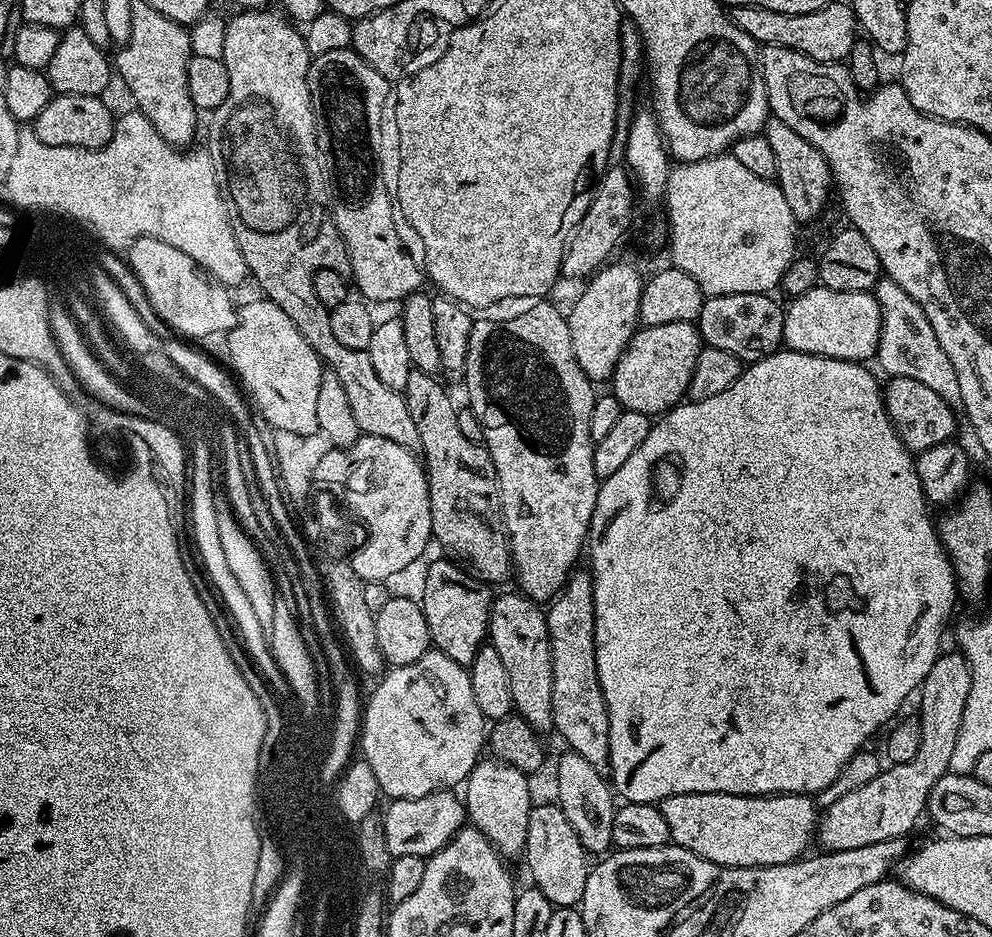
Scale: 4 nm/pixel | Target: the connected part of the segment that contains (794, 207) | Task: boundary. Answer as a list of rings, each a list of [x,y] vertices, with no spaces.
[[[775,118],[769,119],[762,129],[762,135],[766,142],[770,142],[770,147],[774,149],[774,166],[776,175],[774,177],[782,190],[782,198],[790,205],[790,214],[801,225],[808,224],[811,220],[816,220],[824,212],[824,207],[828,204],[828,195],[833,195],[834,181],[832,172],[828,169],[826,158],[802,134],[790,130],[786,122]]]

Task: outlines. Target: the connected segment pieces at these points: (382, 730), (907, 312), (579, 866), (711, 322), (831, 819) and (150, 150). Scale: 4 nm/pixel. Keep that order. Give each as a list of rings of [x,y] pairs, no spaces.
[[[429,650],[410,666],[389,667],[378,683],[362,708],[358,744],[364,747],[362,758],[374,770],[381,793],[392,800],[409,800],[463,785],[486,748],[486,721],[482,710],[478,710],[478,702],[474,702],[468,668],[454,662],[454,658],[446,658],[446,654]]]
[[[883,277],[874,289],[874,295],[879,302],[883,314],[882,334],[879,338],[879,350],[876,362],[889,377],[906,377],[920,382],[934,390],[940,398],[953,408],[961,405],[961,390],[959,389],[958,376],[954,366],[950,366],[950,358],[938,343],[926,314],[910,294],[896,282]]]
[[[533,803],[522,856],[523,859],[528,859],[528,872],[532,875],[531,883],[538,890],[542,890],[542,894],[546,894],[550,903],[556,908],[571,908],[579,905],[586,890],[590,856],[584,851],[582,842],[578,842],[578,834],[574,834],[574,826],[570,826],[559,804]]]
[[[763,292],[754,294],[722,294],[707,297],[700,311],[700,339],[709,348],[726,350],[742,362],[755,362],[773,356],[784,344],[784,313],[776,300]]]
[[[945,651],[930,666],[930,674],[918,689],[920,696],[920,725],[922,746],[910,762],[889,763],[885,772],[869,778],[865,784],[844,792],[828,809],[823,809],[818,820],[818,844],[820,848],[837,852],[854,850],[858,846],[870,846],[870,842],[882,842],[899,836],[907,837],[908,831],[925,815],[930,790],[938,778],[949,775],[950,757],[958,743],[958,730],[962,730],[962,714],[966,711],[966,697],[970,694],[970,666],[963,651]]]
[[[131,110],[124,117],[115,121],[112,129],[112,137],[110,142],[106,142],[106,146],[101,148],[71,148],[70,146],[46,146],[46,142],[42,142],[42,138],[38,138],[35,131],[21,131],[18,138],[18,151],[14,154],[13,162],[10,166],[10,174],[6,174],[6,178],[2,182],[2,188],[8,191],[8,196],[20,208],[37,208],[40,214],[55,213],[61,218],[67,218],[69,221],[84,223],[87,231],[93,236],[96,235],[101,240],[103,247],[108,250],[124,250],[132,245],[138,238],[149,236],[150,238],[158,238],[162,242],[170,242],[170,246],[178,246],[178,250],[182,250],[182,254],[190,254],[190,258],[194,258],[194,262],[198,262],[198,266],[204,269],[213,280],[220,281],[225,286],[233,286],[232,284],[240,284],[245,279],[249,279],[250,273],[246,262],[242,258],[242,250],[238,250],[236,239],[234,238],[234,230],[232,223],[228,221],[228,208],[226,201],[220,190],[220,183],[216,180],[216,171],[212,165],[212,159],[208,156],[207,151],[192,152],[193,150],[184,151],[175,148],[173,144],[168,144],[166,138],[162,138],[162,134],[158,134],[158,130],[154,130],[154,126],[147,120],[139,110]]]

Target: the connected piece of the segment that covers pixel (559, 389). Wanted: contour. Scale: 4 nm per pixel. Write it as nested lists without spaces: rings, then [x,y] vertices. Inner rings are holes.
[[[532,302],[527,305],[528,308],[525,312],[520,312],[517,316],[512,316],[509,320],[480,320],[477,319],[472,325],[470,330],[470,346],[468,347],[468,357],[466,358],[466,370],[464,371],[463,383],[468,384],[468,400],[466,400],[467,407],[471,408],[473,414],[478,418],[478,422],[482,426],[484,431],[483,445],[488,449],[490,458],[494,462],[494,470],[496,471],[496,483],[500,486],[500,515],[502,517],[503,531],[508,534],[508,550],[512,553],[512,568],[514,569],[514,580],[518,585],[519,591],[528,599],[537,602],[551,601],[552,597],[564,587],[564,584],[568,581],[569,576],[572,575],[574,569],[577,567],[576,559],[582,556],[582,553],[586,548],[586,541],[588,538],[588,529],[592,527],[592,515],[594,514],[594,506],[596,505],[596,499],[598,498],[598,490],[601,486],[601,481],[597,480],[594,474],[594,454],[592,453],[594,447],[594,441],[590,434],[590,410],[594,410],[594,402],[598,395],[597,389],[594,390],[593,381],[588,379],[588,375],[582,370],[582,366],[578,366],[578,358],[574,358],[574,342],[570,338],[570,326],[568,325],[567,315],[563,311],[559,312],[552,304],[544,304],[548,302]]]

